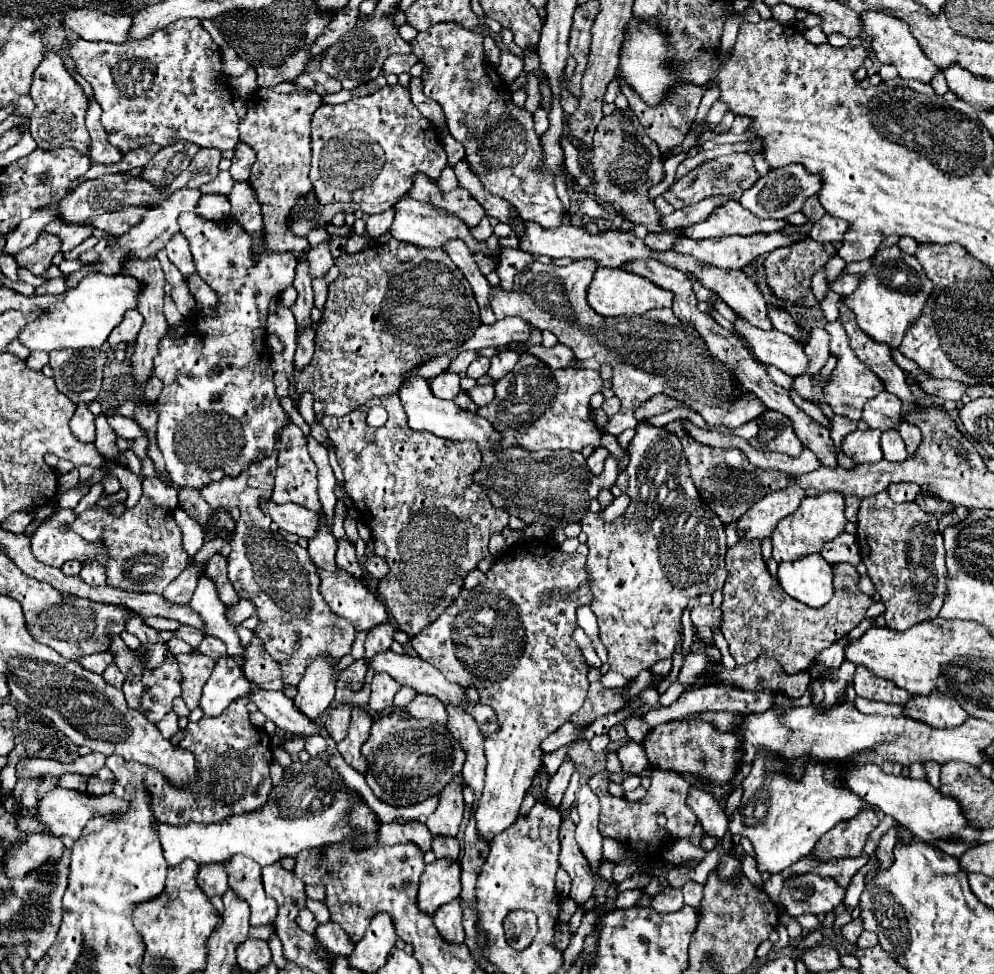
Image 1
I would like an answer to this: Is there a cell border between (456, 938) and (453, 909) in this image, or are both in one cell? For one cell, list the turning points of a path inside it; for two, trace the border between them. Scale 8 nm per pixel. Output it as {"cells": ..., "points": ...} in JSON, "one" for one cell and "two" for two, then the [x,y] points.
{"cells":"one","points":[[458,937]]}

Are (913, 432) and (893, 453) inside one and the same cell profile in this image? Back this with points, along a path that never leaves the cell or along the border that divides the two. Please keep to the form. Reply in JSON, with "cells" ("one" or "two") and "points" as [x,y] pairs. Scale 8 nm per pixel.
{"cells":"two","points":[[898,429],[901,438],[903,438],[903,440],[905,441],[908,456]]}

